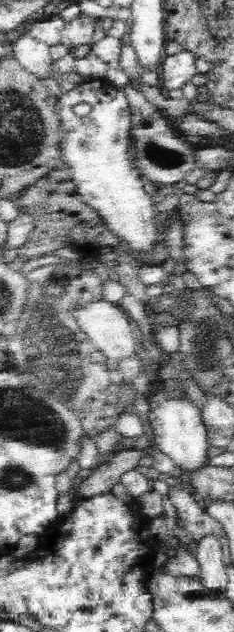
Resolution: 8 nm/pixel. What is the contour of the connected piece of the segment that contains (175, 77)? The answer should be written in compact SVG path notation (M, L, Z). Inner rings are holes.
M183 48L172 56L165 55L159 72L162 90L180 89L184 83L188 83L198 73L194 66L196 58Z

